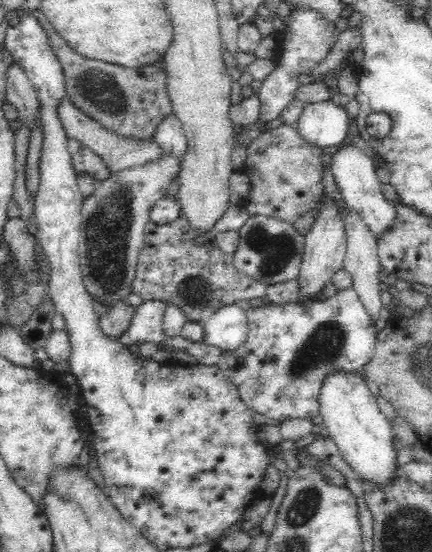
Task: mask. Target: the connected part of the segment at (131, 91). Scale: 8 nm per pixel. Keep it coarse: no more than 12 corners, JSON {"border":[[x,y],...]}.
{"border":[[49,23],[68,99],[105,129],[151,139],[173,112],[158,65],[73,51]]}

